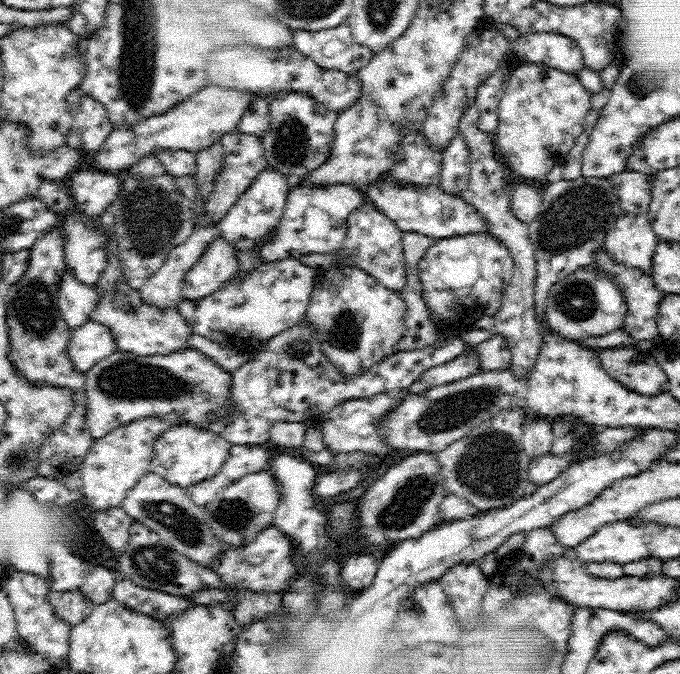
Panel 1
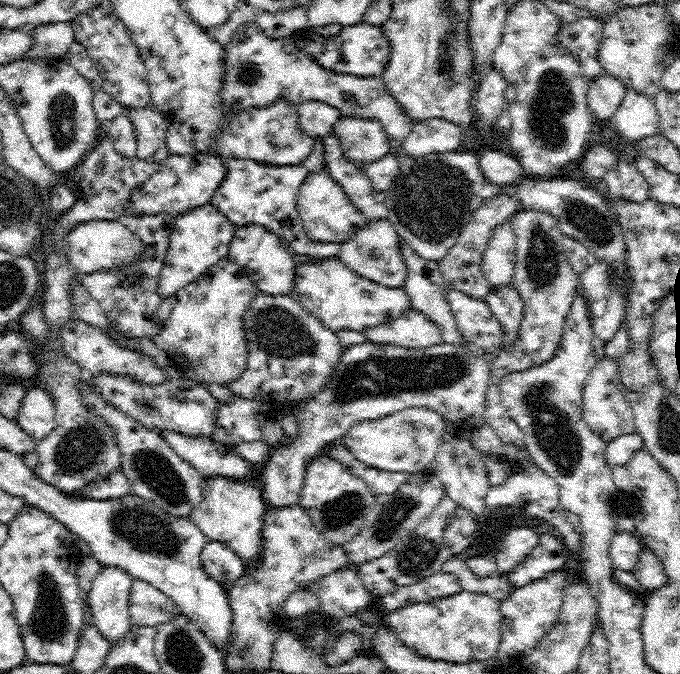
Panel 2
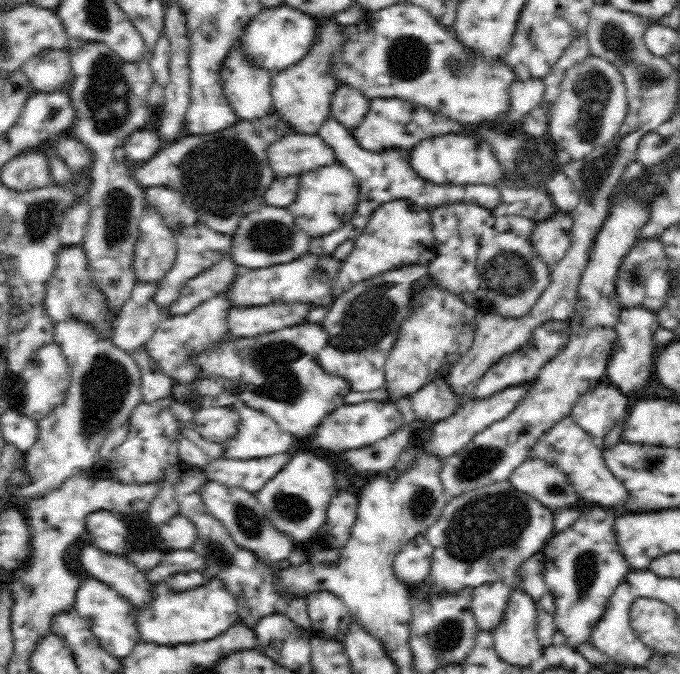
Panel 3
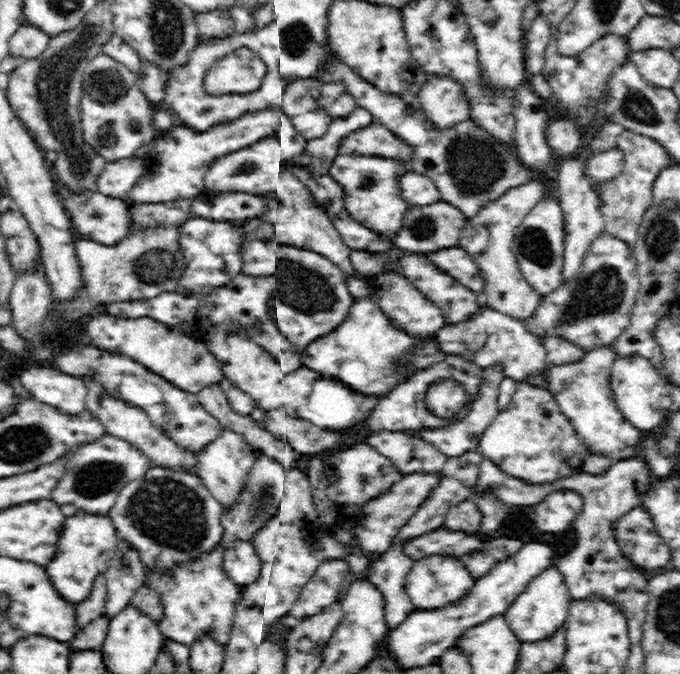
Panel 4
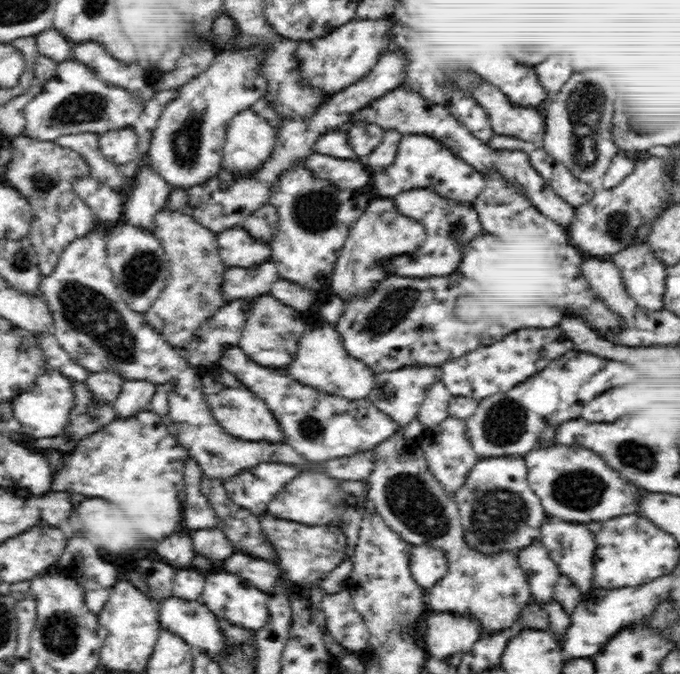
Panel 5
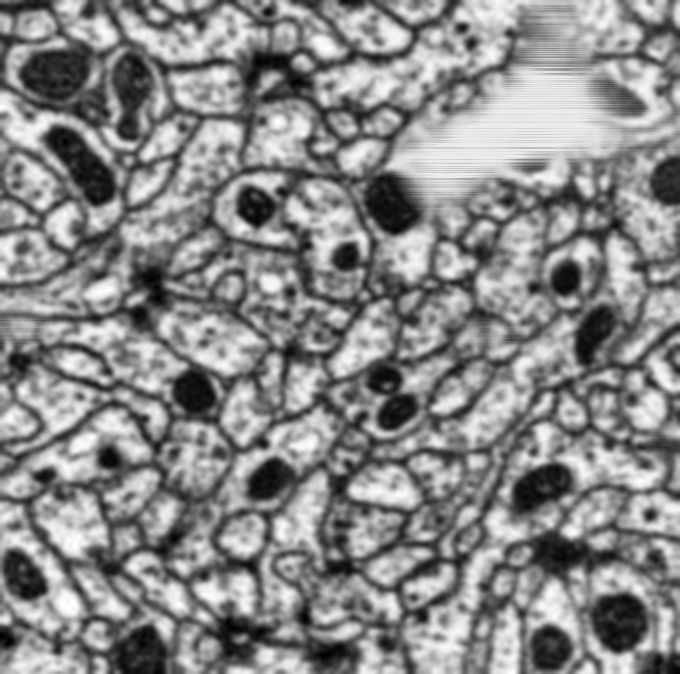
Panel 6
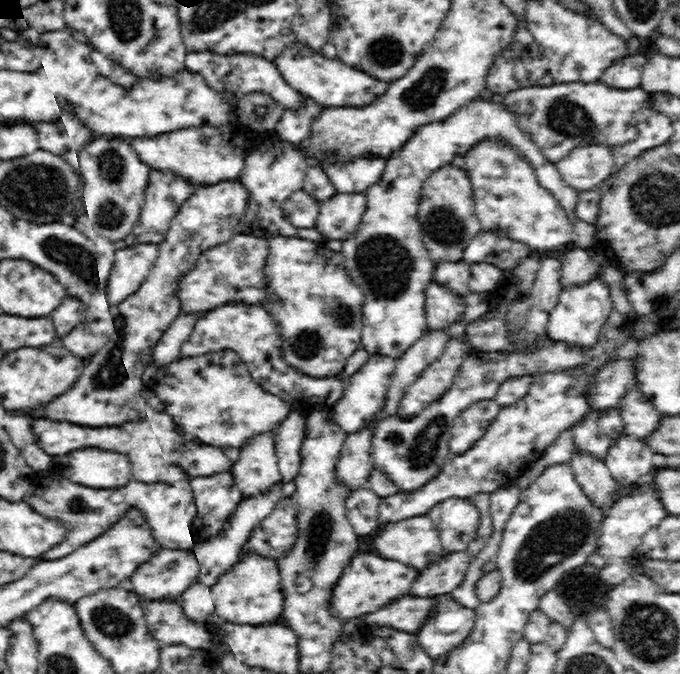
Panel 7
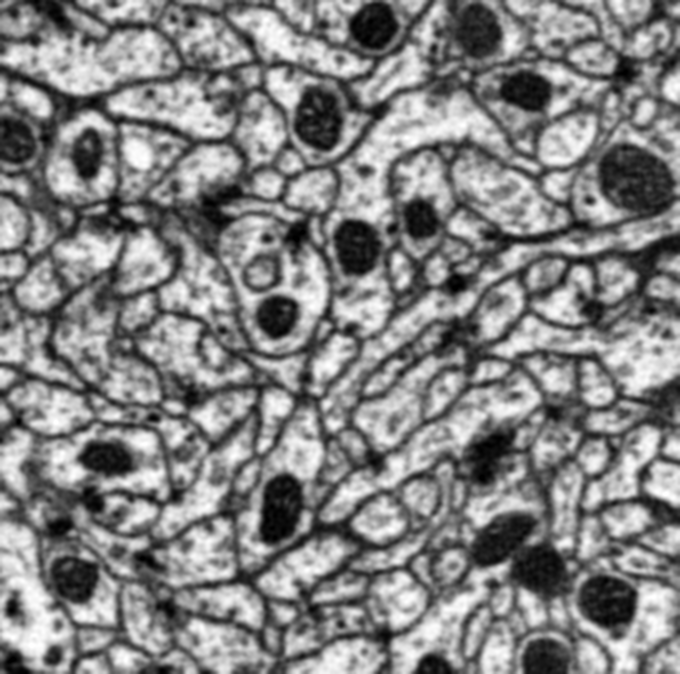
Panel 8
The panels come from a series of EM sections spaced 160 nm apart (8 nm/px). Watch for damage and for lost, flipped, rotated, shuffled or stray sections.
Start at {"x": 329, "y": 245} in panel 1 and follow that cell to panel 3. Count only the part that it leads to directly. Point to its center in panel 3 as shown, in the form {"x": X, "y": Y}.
{"x": 386, "y": 177}

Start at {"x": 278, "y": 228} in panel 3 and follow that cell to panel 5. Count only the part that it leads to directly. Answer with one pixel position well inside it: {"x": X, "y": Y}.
{"x": 236, "y": 249}

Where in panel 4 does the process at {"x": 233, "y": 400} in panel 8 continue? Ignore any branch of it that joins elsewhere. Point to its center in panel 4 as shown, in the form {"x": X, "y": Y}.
{"x": 224, "y": 467}

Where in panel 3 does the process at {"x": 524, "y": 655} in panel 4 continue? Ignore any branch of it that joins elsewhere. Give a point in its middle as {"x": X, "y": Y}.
{"x": 100, "y": 672}

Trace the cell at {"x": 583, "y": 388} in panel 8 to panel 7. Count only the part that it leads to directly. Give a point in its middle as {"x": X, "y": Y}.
{"x": 641, "y": 419}

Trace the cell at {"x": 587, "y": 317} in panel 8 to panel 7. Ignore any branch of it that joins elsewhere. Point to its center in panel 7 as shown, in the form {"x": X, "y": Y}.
{"x": 578, "y": 319}

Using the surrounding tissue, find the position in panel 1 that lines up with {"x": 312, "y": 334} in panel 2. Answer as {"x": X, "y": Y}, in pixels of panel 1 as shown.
{"x": 270, "y": 350}

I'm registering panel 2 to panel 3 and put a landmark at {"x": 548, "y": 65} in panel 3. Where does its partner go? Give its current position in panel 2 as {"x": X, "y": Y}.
{"x": 107, "y": 81}

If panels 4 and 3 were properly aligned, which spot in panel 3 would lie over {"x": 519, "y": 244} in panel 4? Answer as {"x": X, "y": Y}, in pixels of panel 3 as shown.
{"x": 172, "y": 254}

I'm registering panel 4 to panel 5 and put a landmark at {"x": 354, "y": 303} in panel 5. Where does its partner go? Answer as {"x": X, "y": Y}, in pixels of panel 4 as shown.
{"x": 325, "y": 277}

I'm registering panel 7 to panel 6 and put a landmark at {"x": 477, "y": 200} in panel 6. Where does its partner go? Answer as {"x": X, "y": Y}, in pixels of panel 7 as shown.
{"x": 468, "y": 242}

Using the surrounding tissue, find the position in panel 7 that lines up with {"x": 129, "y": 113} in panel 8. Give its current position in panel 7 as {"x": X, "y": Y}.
{"x": 150, "y": 151}

